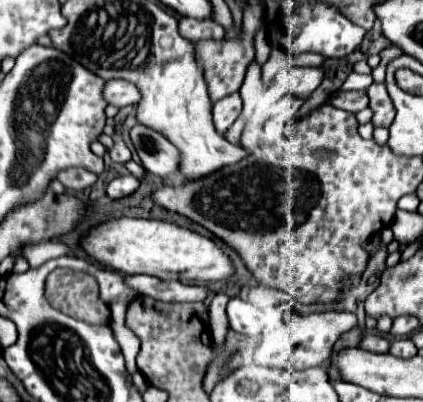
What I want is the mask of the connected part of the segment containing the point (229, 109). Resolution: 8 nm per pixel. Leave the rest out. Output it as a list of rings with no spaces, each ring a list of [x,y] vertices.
[[[238,92],[214,102],[212,116],[214,116],[214,126],[216,126],[218,134],[224,134],[234,124],[240,110],[242,110],[242,98]]]

